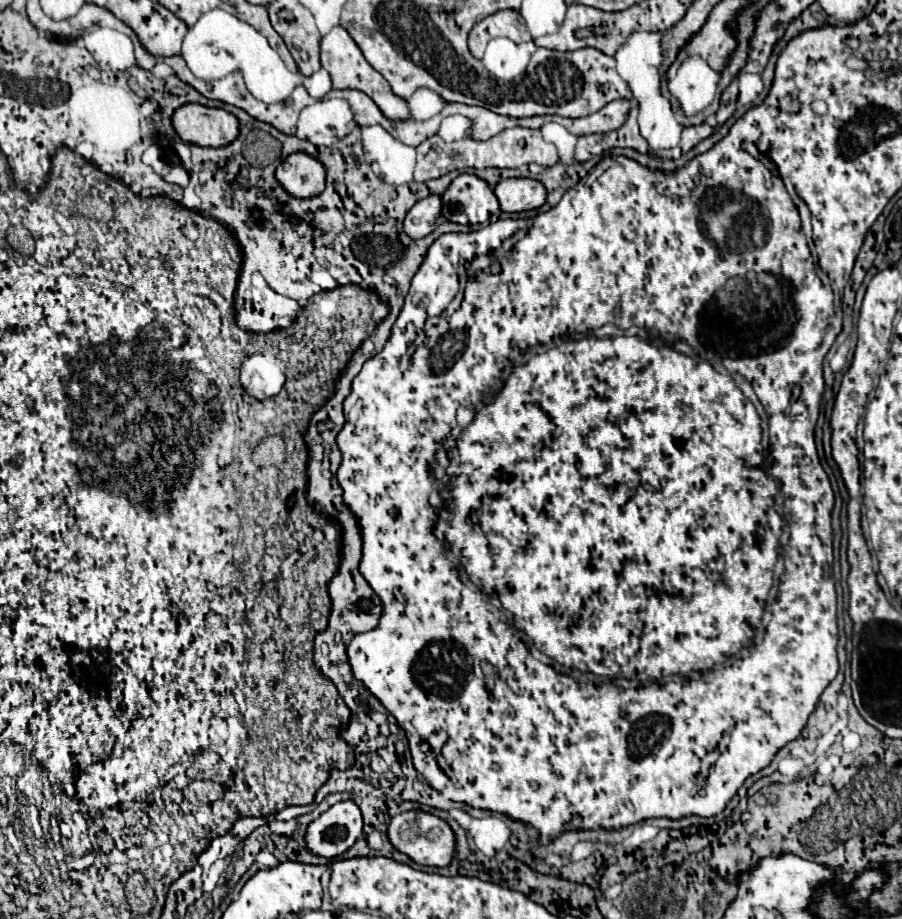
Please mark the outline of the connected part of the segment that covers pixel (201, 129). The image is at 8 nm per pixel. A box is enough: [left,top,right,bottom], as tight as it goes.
[172,104,240,148]

